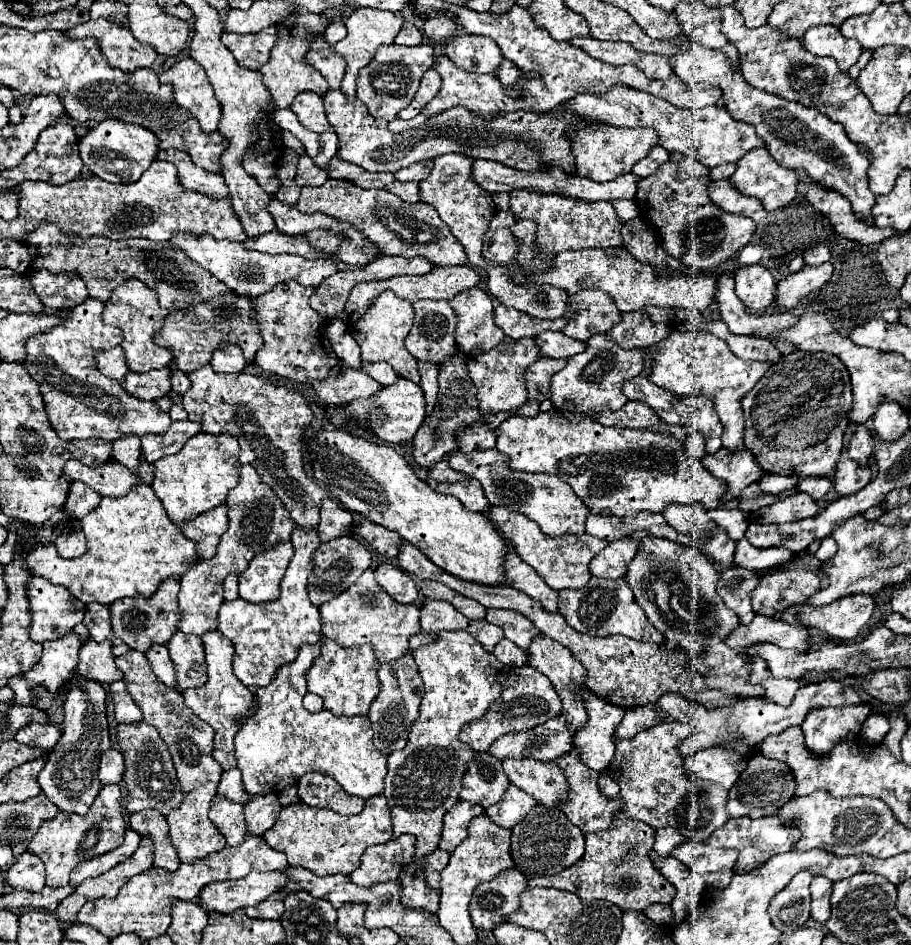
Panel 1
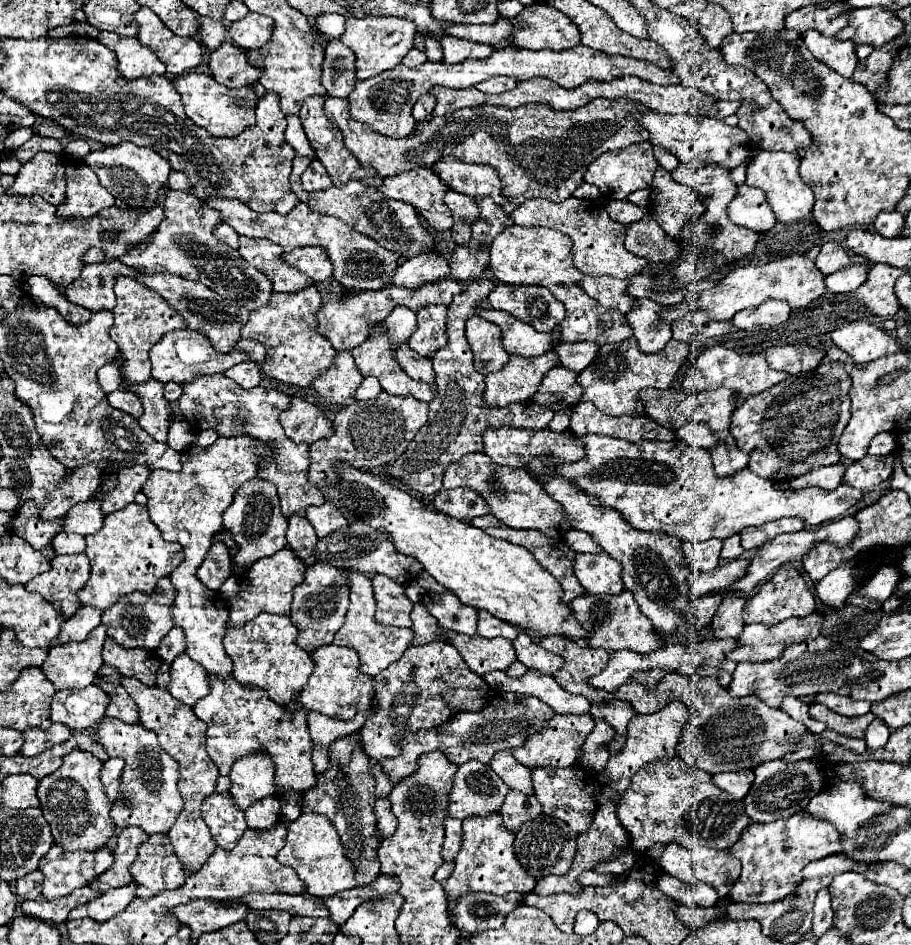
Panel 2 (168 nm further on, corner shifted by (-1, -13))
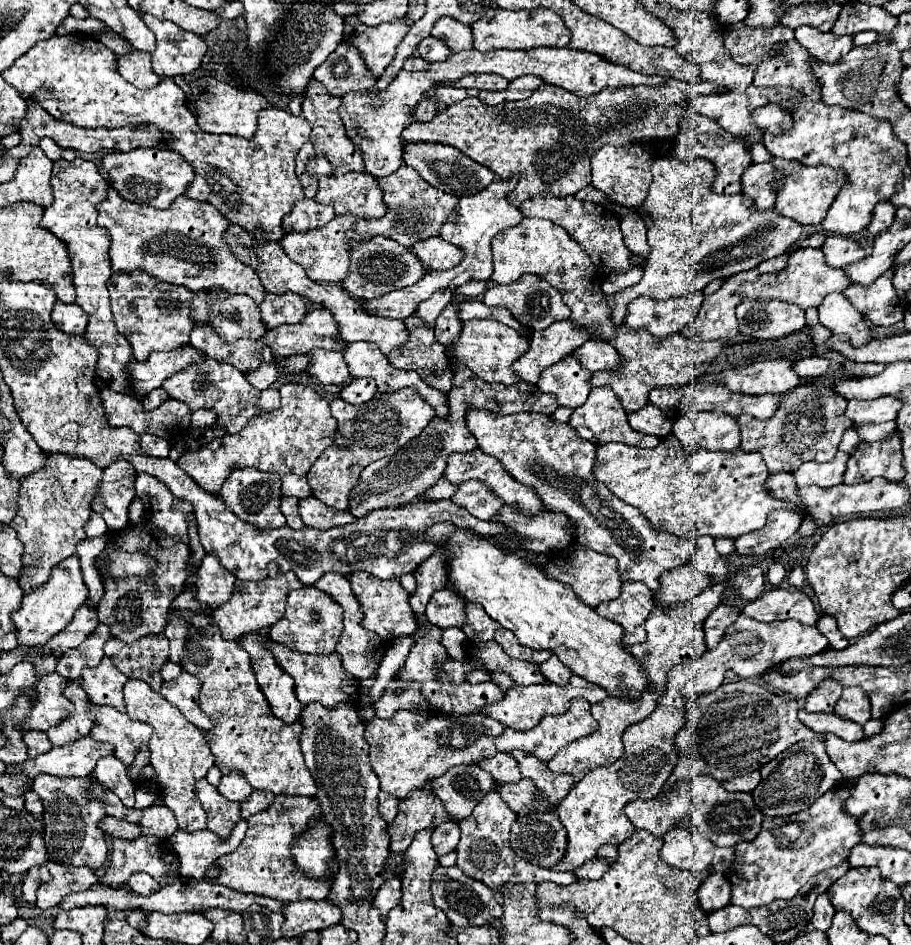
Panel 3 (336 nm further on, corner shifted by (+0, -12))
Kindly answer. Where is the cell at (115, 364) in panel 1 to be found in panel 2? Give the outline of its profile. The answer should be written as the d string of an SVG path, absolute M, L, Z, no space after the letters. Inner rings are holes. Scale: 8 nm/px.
M111 362L111 364L105 364L97 370L97 382L99 386L103 388L105 394L111 394L115 390L121 388L121 370L119 370L119 364L117 362Z

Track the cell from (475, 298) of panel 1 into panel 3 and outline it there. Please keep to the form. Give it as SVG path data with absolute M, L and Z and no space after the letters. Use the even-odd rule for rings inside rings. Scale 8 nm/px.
M472 319L466 321L462 325L460 337L458 341L454 341L450 353L454 355L454 359L462 365L468 367L474 375L478 375L480 379L492 383L504 383L504 385L512 385L518 381L518 375L512 369L512 363L522 357L526 351L530 349L530 341L526 337L522 337L518 331L498 323L498 321L490 321L490 319Z

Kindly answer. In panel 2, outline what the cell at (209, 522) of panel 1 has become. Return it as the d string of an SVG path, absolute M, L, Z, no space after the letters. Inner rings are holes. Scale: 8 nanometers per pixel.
M213 538L211 548L197 570L197 576L209 590L219 590L219 586L231 576L231 554L227 554L227 546L223 546L219 538Z

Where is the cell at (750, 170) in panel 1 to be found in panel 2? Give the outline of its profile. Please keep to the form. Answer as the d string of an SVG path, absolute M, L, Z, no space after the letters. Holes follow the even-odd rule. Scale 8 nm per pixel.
M765 150L747 164L745 184L761 188L765 192L767 204L773 208L775 218L781 224L791 224L795 220L803 220L813 210L813 200L815 200L813 198L813 190L807 184L801 182L797 168L799 168L797 154L789 154L789 152L765 152Z

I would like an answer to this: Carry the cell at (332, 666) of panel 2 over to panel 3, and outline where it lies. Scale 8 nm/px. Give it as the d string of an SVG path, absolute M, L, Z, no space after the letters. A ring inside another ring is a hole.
M270 643L270 651L276 659L276 663L294 679L294 689L296 697L302 705L308 705L312 701L322 703L324 707L334 707L342 701L356 705L358 703L358 689L360 683L342 667L342 661L338 653L332 655L304 655L304 653L294 653L286 645L280 643Z

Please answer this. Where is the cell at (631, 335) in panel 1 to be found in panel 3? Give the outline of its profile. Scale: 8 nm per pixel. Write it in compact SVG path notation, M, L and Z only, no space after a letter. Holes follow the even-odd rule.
M702 291L666 301L638 297L628 305L628 315L624 323L632 329L646 329L654 337L666 337L670 333L678 333L686 323L694 321L698 309L702 307L702 301Z

